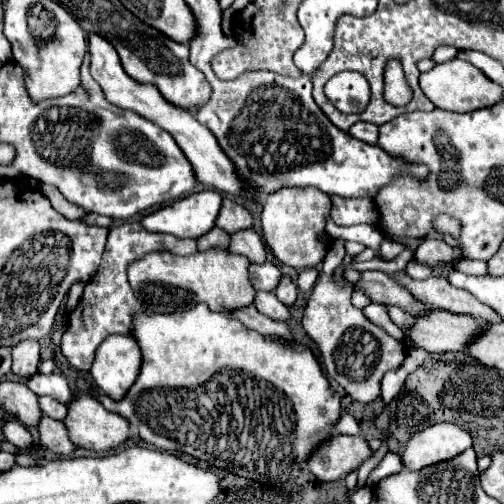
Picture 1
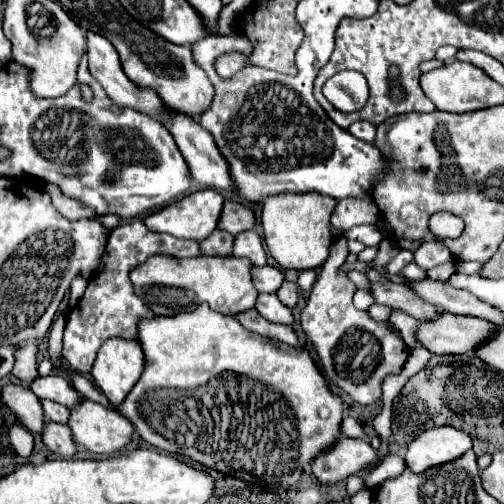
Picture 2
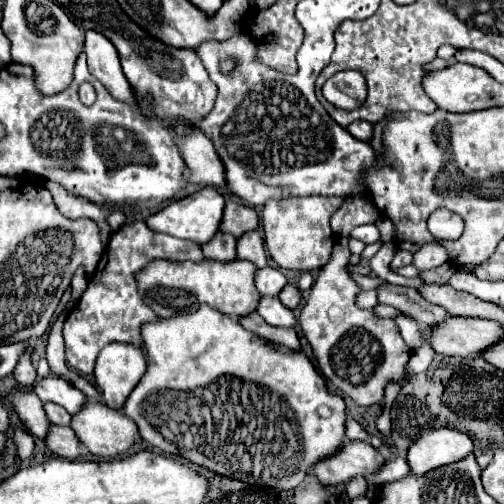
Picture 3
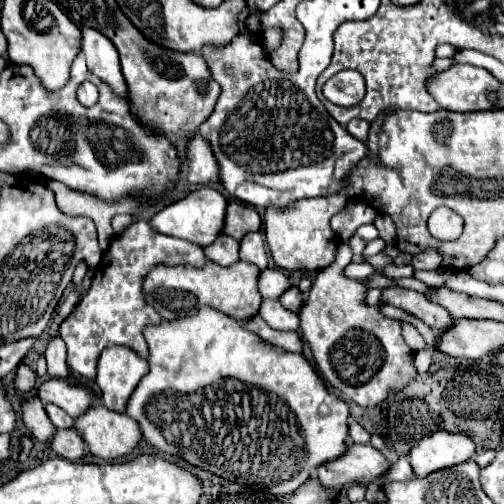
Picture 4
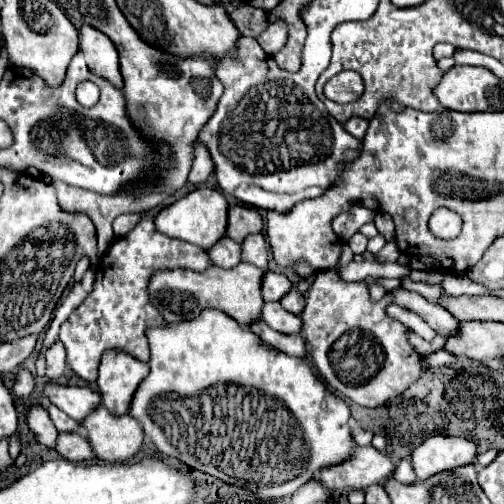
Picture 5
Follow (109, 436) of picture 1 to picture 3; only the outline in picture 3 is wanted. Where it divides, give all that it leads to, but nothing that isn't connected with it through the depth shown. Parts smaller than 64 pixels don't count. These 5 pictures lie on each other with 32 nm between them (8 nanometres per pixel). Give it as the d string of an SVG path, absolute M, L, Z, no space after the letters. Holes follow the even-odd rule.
M86 402L84 410L72 416L70 428L92 454L104 458L126 452L138 434L136 424L128 416L94 402Z

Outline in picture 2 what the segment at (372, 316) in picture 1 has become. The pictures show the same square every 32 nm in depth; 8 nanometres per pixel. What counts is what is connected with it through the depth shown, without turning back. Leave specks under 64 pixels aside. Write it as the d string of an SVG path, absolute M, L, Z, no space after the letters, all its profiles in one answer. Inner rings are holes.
M372 304L368 310L366 310L374 320L380 320L380 322L388 322L390 320L390 312L392 308L388 306L382 306L382 304Z

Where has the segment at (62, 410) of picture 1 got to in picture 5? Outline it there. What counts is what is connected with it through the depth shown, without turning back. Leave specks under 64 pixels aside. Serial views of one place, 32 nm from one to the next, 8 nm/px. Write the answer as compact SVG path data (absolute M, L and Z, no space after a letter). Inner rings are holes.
M50 404L46 410L48 410L54 426L56 426L60 432L76 432L76 430L78 430L76 420L72 420L70 416L66 416L66 414L64 414L60 408L56 408L54 404Z

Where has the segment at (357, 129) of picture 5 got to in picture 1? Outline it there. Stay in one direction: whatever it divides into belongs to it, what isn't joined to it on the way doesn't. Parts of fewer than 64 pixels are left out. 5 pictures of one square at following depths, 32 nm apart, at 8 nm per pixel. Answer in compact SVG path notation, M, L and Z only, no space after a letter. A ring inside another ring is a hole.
M356 122L352 128L350 128L350 134L362 142L368 142L368 144L378 144L378 126L376 124L370 124L370 122Z

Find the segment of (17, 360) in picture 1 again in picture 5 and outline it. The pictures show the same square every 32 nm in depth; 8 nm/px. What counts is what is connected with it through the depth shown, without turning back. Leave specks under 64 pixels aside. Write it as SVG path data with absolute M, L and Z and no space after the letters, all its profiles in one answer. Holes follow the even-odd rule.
M20 368L20 372L16 374L16 382L14 382L14 386L12 386L12 392L14 392L20 400L24 400L24 398L30 396L32 390L34 390L34 376L32 376L32 372L26 370L26 368Z

